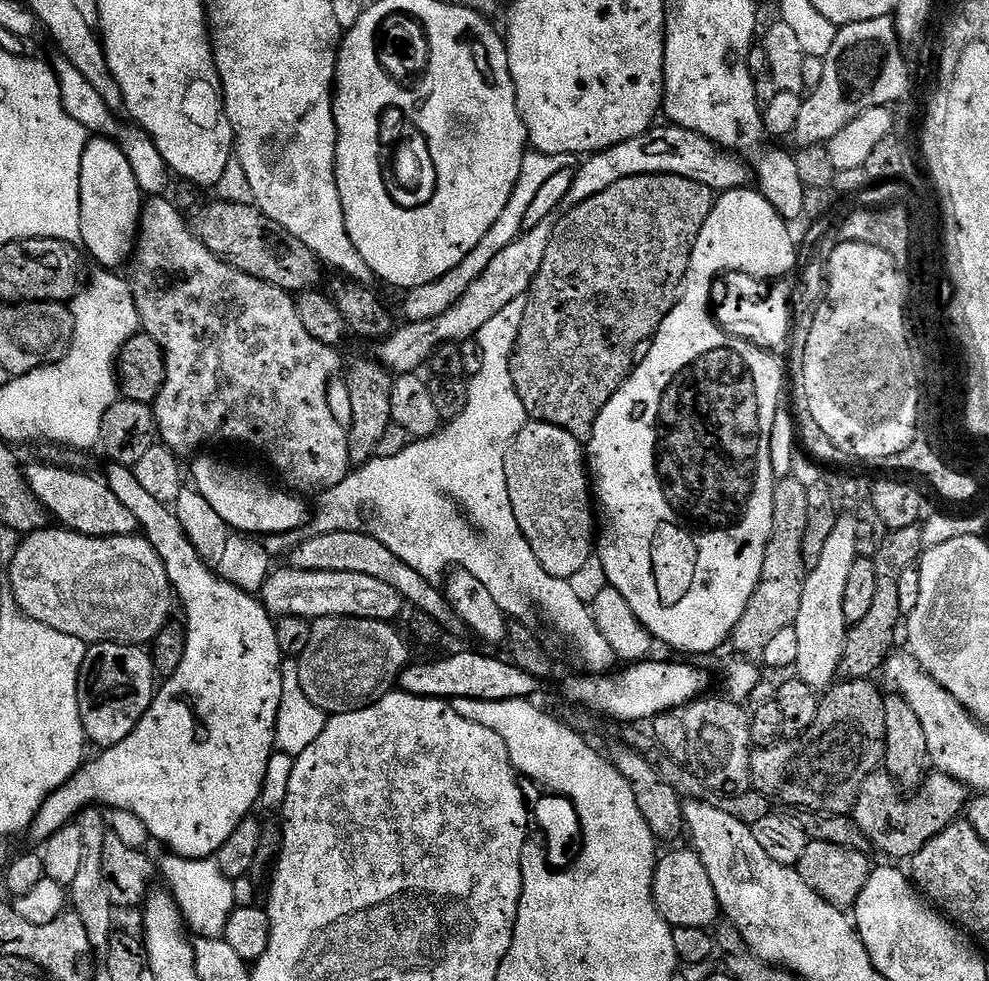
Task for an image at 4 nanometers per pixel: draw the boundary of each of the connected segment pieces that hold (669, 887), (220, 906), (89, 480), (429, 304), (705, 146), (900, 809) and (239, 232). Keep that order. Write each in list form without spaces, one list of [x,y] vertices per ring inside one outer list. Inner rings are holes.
[[[685,846],[677,852],[668,852],[656,861],[656,877],[652,879],[652,895],[656,897],[658,910],[664,921],[678,928],[711,929],[716,919],[721,919],[722,909],[716,897],[714,882],[702,862],[702,858],[691,847]]]
[[[164,854],[164,857],[158,860],[158,872],[161,877],[164,875],[168,879],[167,887],[184,915],[185,925],[193,933],[196,931],[197,937],[205,940],[221,939],[226,922],[237,907],[234,902],[233,880],[222,874],[215,859],[195,860],[175,854]]]
[[[32,464],[26,468],[29,490],[36,495],[38,502],[57,525],[83,536],[130,536],[137,531],[134,514],[130,514],[130,510],[118,502],[114,490],[110,490],[110,486],[101,477],[99,480],[96,476],[87,476],[84,470],[59,467]]]
[[[535,150],[529,151],[522,162],[522,174],[518,174],[514,194],[510,194],[510,202],[506,202],[506,210],[502,210],[502,214],[498,214],[498,222],[494,222],[494,226],[490,226],[490,230],[486,230],[486,238],[482,238],[482,242],[478,242],[478,246],[474,246],[474,250],[470,250],[470,254],[466,254],[466,258],[462,258],[462,262],[458,262],[458,266],[454,266],[454,270],[450,270],[450,274],[446,274],[426,286],[407,289],[405,296],[408,297],[404,300],[403,319],[410,324],[426,322],[430,318],[438,318],[443,312],[450,310],[450,306],[454,306],[454,302],[458,302],[458,298],[462,298],[462,294],[466,294],[468,287],[479,278],[482,270],[486,270],[486,266],[490,266],[490,262],[494,262],[494,258],[498,258],[498,254],[502,254],[502,250],[506,250],[506,246],[510,246],[510,242],[517,240],[521,232],[525,231],[526,210],[534,203],[534,198],[537,196],[538,190],[542,190],[543,184],[554,174],[575,169],[577,164],[577,157],[570,154],[551,156]]]
[[[671,122],[665,125],[665,128],[647,128],[634,138],[626,138],[626,142],[618,142],[606,150],[591,153],[575,169],[568,191],[567,207],[573,208],[602,190],[610,190],[610,186],[614,186],[614,182],[622,182],[622,178],[646,174],[670,174],[690,178],[690,182],[702,182],[702,186],[706,186],[714,194],[733,192],[735,188],[745,187],[753,179],[753,169],[750,164],[748,168],[744,161],[747,159],[743,155],[710,142],[710,138],[700,136],[694,130],[686,130]]]
[[[877,770],[862,782],[860,793],[856,799],[854,817],[860,832],[880,852],[888,856],[915,856],[926,842],[930,842],[942,830],[946,830],[965,815],[970,799],[968,785],[947,776],[945,772],[936,770],[925,776],[924,783],[915,789],[914,794],[903,804],[901,793],[887,771]]]
[[[219,198],[213,200],[213,204],[198,209],[196,217],[191,217],[190,220],[192,231],[204,243],[206,250],[210,250],[230,266],[234,266],[254,278],[270,282],[289,294],[299,294],[305,290],[315,289],[319,285],[316,283],[319,282],[320,271],[322,271],[320,259],[306,245],[298,242],[298,238],[294,238],[294,234],[290,234],[290,230],[278,226],[278,222],[274,222],[274,218],[270,218],[255,204],[235,204]]]

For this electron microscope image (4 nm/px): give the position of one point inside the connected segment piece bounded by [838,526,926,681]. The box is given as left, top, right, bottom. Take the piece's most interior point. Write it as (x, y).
(869, 643)

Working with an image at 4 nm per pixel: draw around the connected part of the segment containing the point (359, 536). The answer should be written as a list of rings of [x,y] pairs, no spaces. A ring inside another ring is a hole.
[[[367,531],[335,532],[311,536],[292,549],[290,559],[292,559],[290,560],[291,567],[298,570],[370,574],[370,578],[378,578],[378,582],[386,582],[386,586],[398,590],[400,596],[403,596],[411,607],[426,610],[426,614],[430,614],[430,618],[437,620],[449,633],[462,628],[462,621],[456,617],[443,591],[435,583],[412,570],[410,566],[406,566],[406,562],[396,558],[382,542],[370,536]]]

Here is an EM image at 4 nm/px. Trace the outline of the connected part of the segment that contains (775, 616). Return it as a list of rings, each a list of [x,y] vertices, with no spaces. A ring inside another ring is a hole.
[[[791,475],[776,482],[774,526],[766,546],[760,581],[730,637],[731,647],[736,647],[740,654],[763,653],[766,642],[770,642],[774,634],[795,625],[798,606],[802,606],[802,590],[810,571],[802,554],[802,538],[806,534],[806,514],[810,510],[810,502],[808,484],[796,479],[795,475]]]

